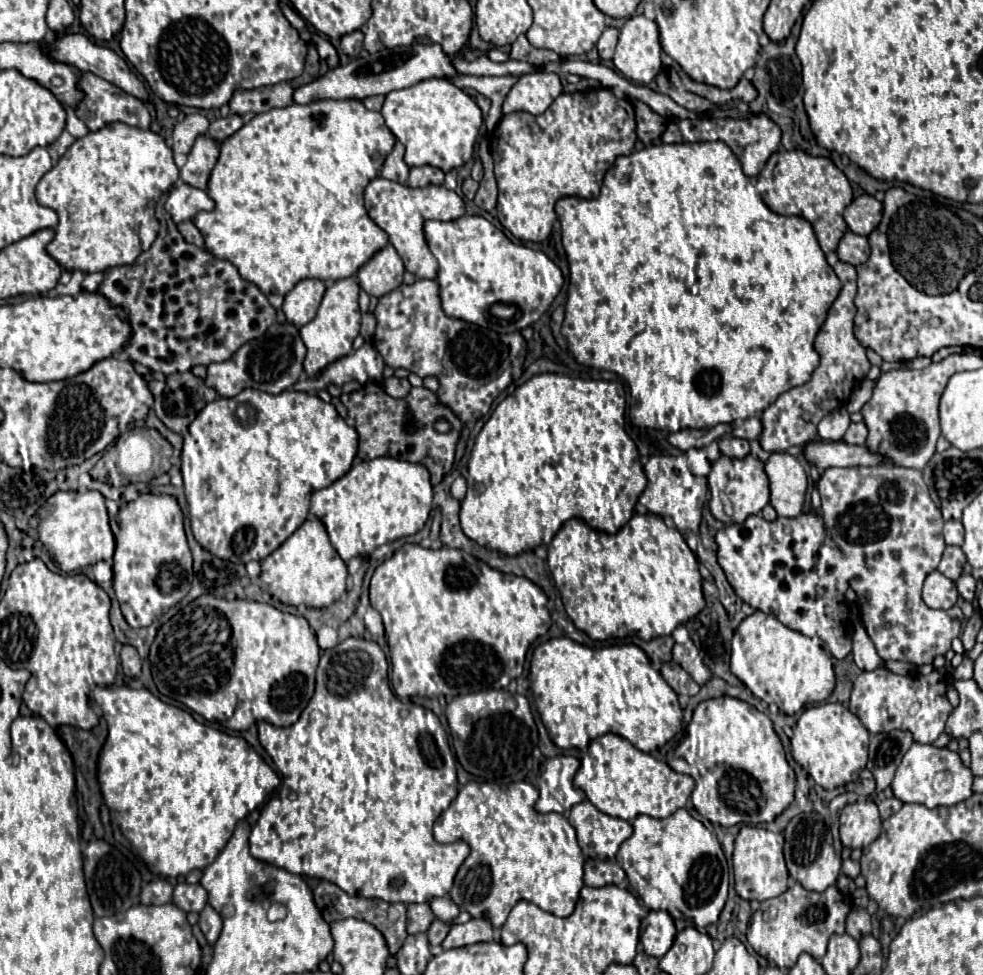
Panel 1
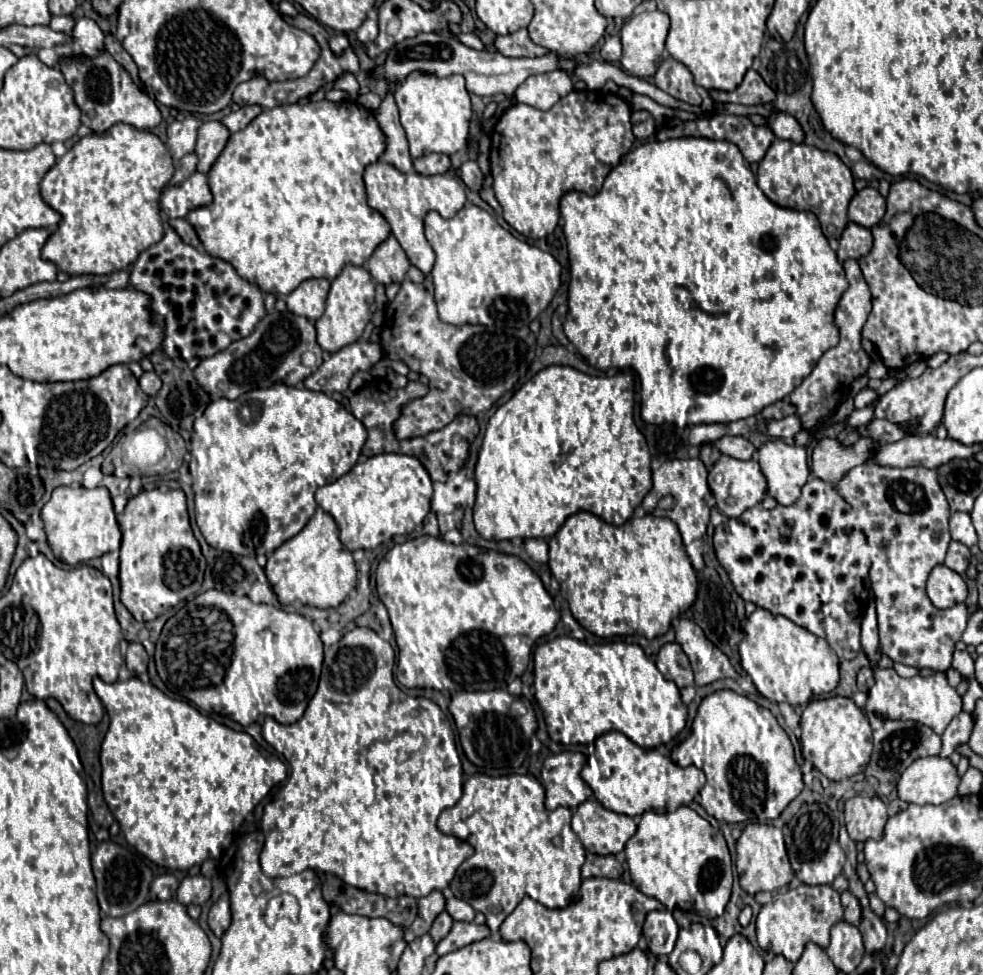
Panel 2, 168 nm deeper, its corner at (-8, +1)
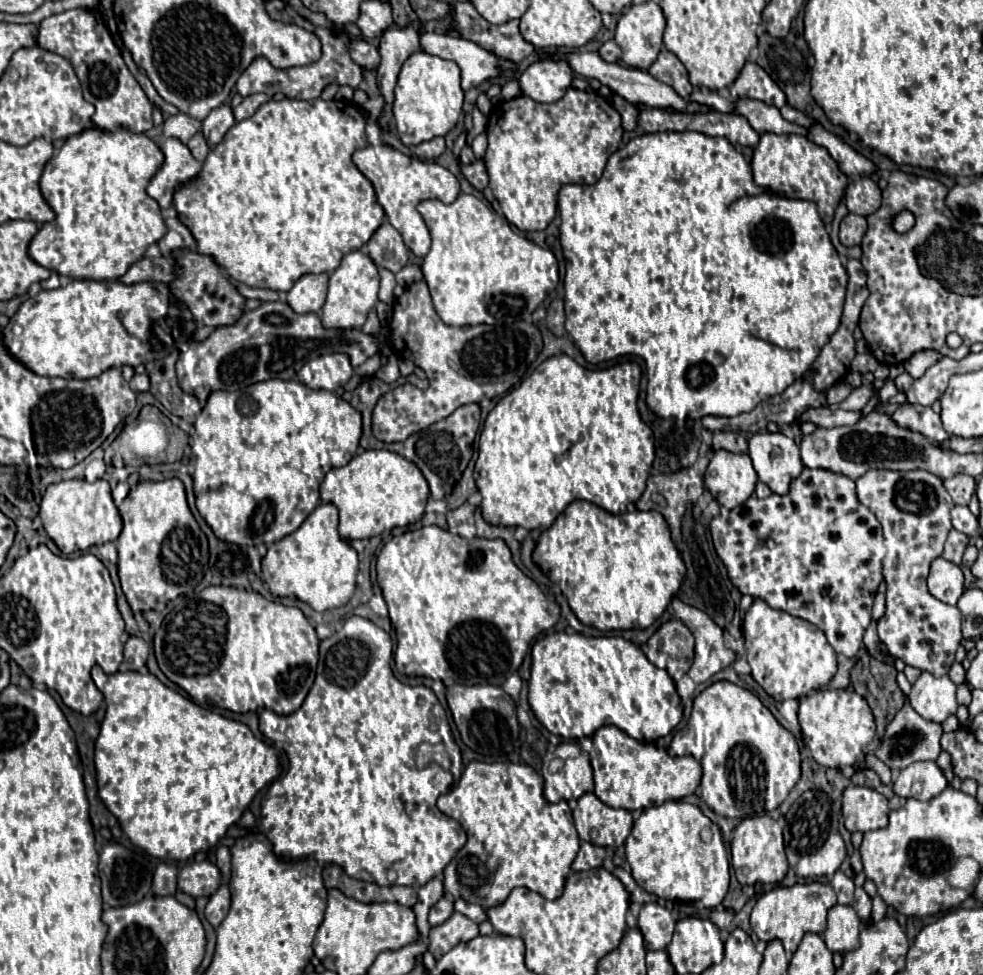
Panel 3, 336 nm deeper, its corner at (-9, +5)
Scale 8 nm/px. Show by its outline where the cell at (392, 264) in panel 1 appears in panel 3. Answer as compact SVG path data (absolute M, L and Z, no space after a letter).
M384 221L376 229L376 233L364 245L364 251L372 257L372 261L378 267L390 269L392 273L398 273L408 261L408 249L406 249L400 233L388 221Z

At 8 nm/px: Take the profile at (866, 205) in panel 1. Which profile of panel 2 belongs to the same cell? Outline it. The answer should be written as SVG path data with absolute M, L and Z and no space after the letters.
M873 187L861 189L849 203L849 219L861 227L871 229L885 215L885 199Z

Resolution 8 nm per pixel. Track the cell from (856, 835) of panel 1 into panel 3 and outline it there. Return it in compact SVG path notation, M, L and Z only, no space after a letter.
M850 785L842 793L842 813L846 819L846 829L870 831L888 825L888 799L874 789Z

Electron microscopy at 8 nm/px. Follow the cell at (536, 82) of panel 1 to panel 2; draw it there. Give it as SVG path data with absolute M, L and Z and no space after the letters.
M559 69L533 75L515 91L515 101L531 105L535 109L547 111L551 109L561 97L565 97L573 89L571 77L567 73L561 73Z

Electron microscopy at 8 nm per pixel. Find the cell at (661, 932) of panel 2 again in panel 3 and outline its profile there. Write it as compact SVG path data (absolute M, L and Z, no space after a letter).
M644 903L638 915L638 929L644 935L648 951L666 949L674 935L674 919L666 907L658 903Z

